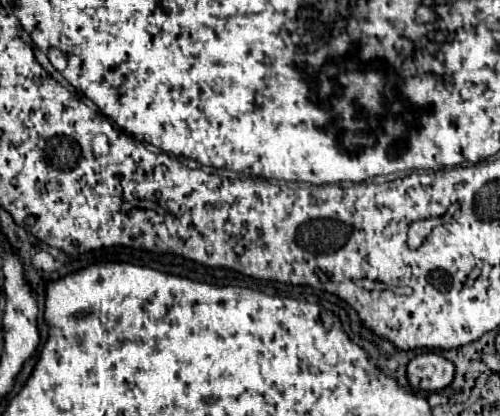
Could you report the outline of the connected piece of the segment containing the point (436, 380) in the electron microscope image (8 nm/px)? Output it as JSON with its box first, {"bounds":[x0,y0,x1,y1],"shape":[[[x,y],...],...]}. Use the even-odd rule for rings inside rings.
{"bounds":[407,353,453,391],"shape":[[[435,353],[417,355],[407,365],[407,381],[417,391],[441,391],[453,381],[453,373],[453,363]]]}

